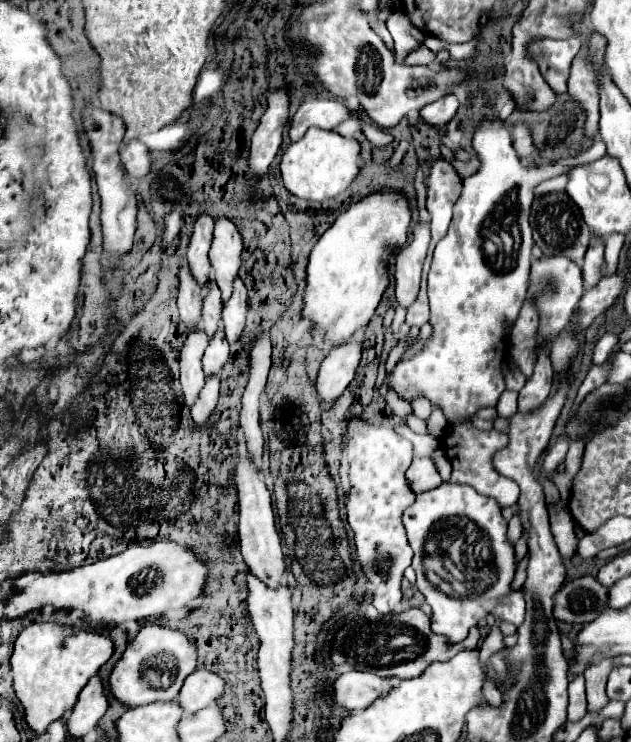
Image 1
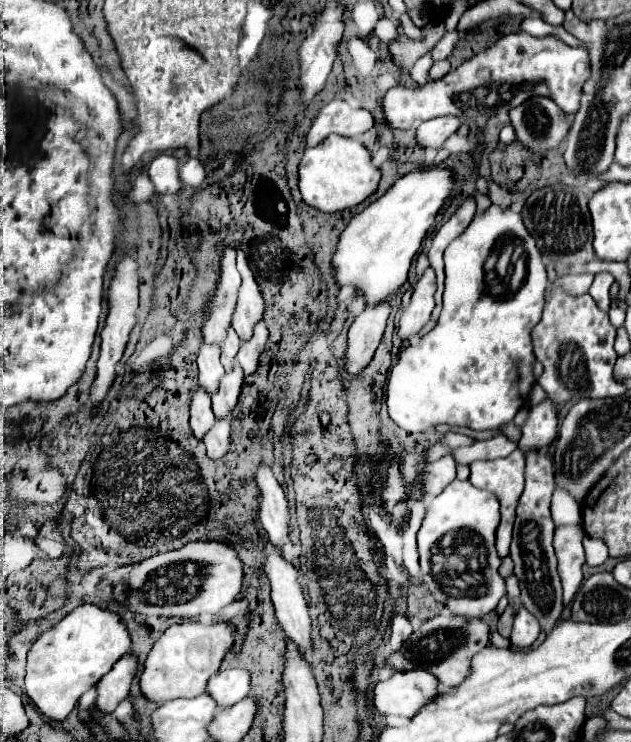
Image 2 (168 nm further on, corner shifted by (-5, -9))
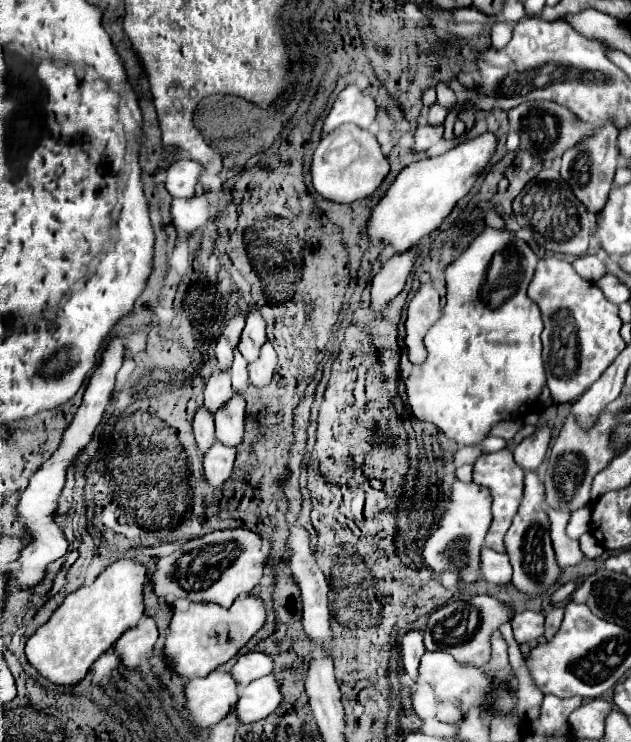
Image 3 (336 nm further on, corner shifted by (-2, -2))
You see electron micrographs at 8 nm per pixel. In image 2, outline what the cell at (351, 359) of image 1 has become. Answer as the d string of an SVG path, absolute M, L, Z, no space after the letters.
M387 303L365 307L361 315L353 321L347 335L347 351L343 355L343 367L345 371L355 377L359 375L371 361L381 335L385 331L385 321L391 313L391 307Z

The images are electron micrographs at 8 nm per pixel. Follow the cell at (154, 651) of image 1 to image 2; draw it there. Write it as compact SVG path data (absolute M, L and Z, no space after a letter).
M227 623L201 625L173 625L153 645L145 659L143 673L139 677L141 693L151 703L165 703L171 699L191 699L205 691L207 679L219 669L221 659L233 645L233 627Z

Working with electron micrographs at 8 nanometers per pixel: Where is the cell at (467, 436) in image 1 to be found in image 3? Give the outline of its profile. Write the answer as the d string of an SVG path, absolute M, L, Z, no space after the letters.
M504 448L500 452L484 454L476 460L476 464L474 464L474 482L480 484L480 486L486 486L492 494L492 516L494 516L494 520L492 520L492 526L486 534L484 544L492 546L498 552L502 552L504 550L504 542L502 542L504 534L508 532L508 528L512 524L512 518L518 512L522 494L524 494L524 470L514 462L512 452L508 448Z

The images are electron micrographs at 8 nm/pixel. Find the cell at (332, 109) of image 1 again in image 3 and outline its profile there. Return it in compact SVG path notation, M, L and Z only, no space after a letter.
M346 86L324 122L324 132L332 132L348 122L360 128L368 128L376 118L376 110L378 106L370 94L362 92L358 86Z

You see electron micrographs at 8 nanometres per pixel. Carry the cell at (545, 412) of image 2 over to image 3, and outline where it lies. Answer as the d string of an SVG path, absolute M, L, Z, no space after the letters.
M542 426L542 428L536 428L536 432L522 440L516 448L514 448L514 460L518 466L522 466L524 470L536 470L544 456L546 456L546 450L550 446L550 438L552 438L552 430L548 426Z

